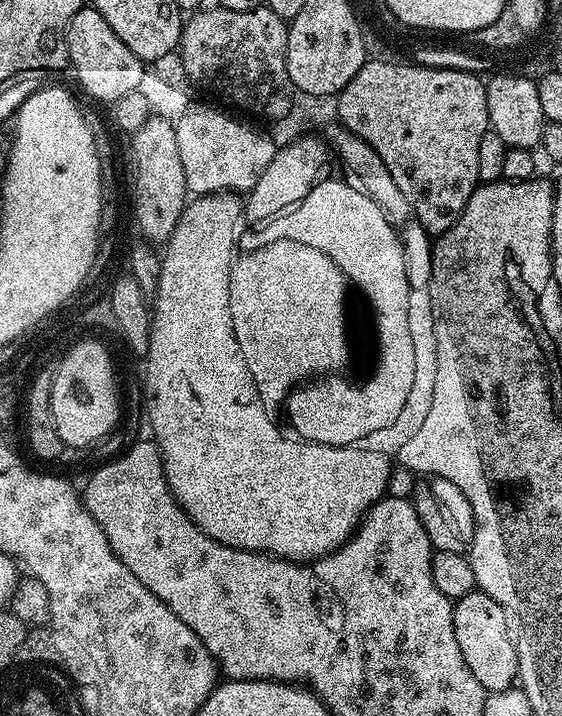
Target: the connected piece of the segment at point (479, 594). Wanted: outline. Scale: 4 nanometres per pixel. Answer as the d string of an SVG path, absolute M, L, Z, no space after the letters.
M477 590L453 603L452 617L454 638L458 638L458 650L462 650L466 666L470 666L474 678L482 682L485 693L513 687L518 680L518 654L514 632L510 627L510 616L506 609L494 602L494 598L490 598L485 592Z

